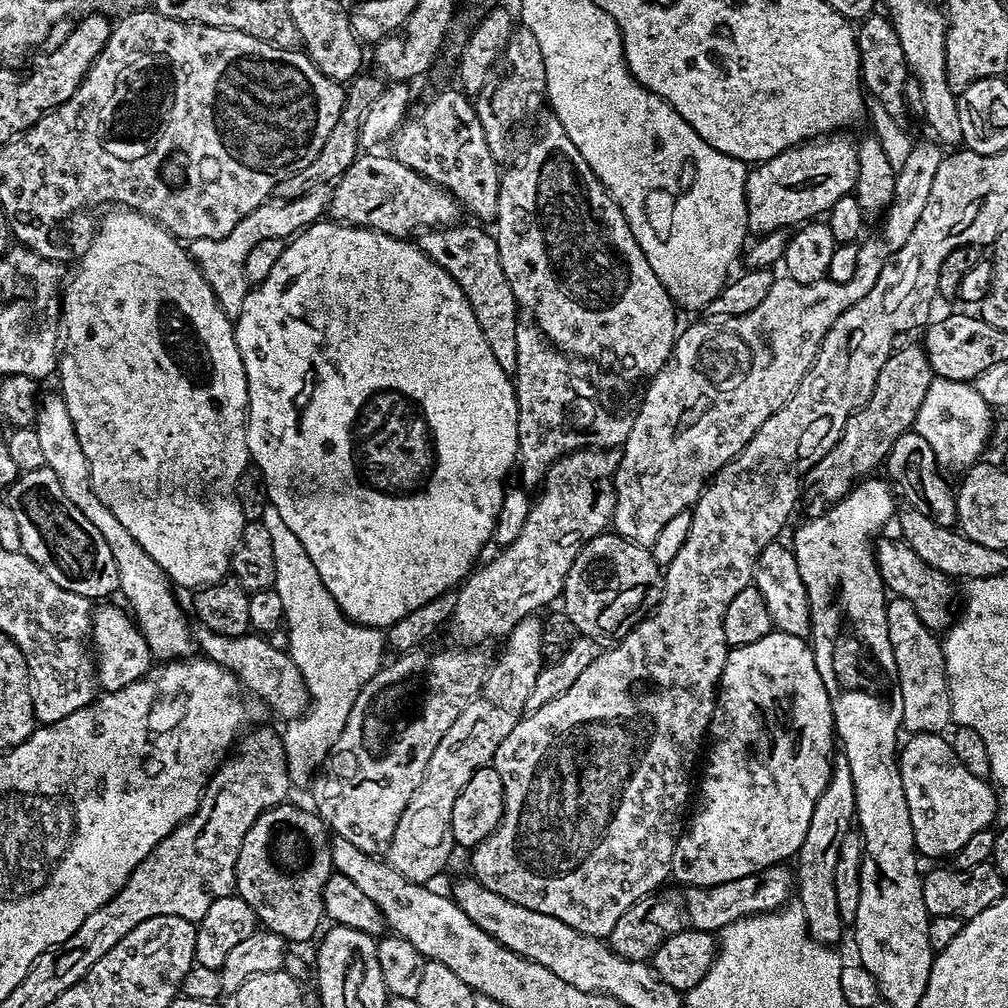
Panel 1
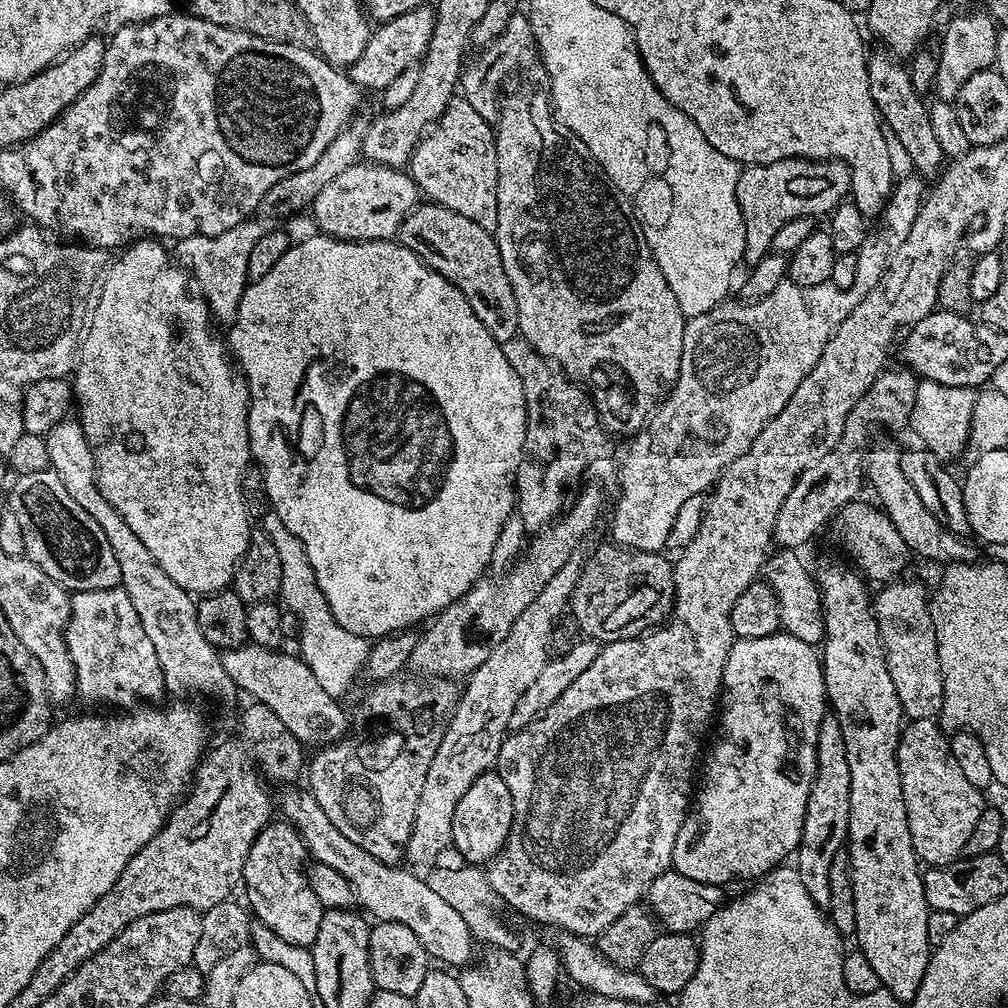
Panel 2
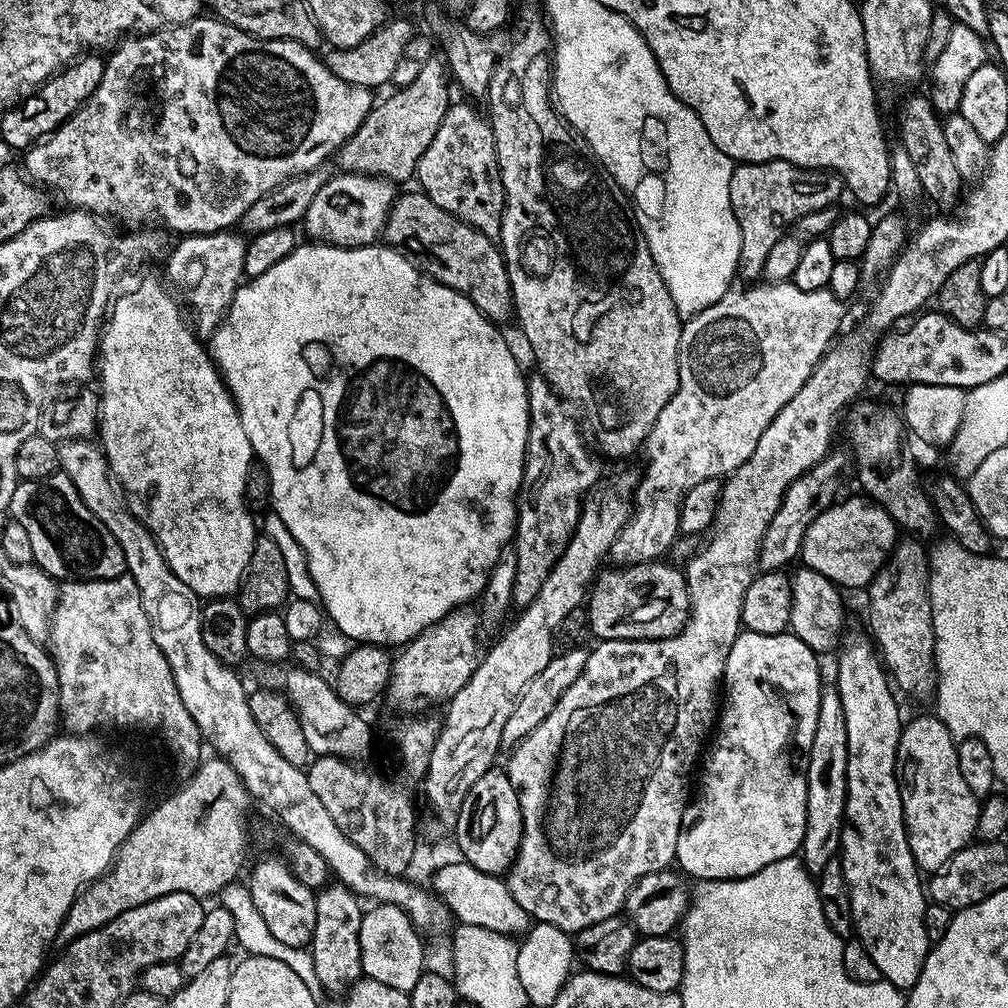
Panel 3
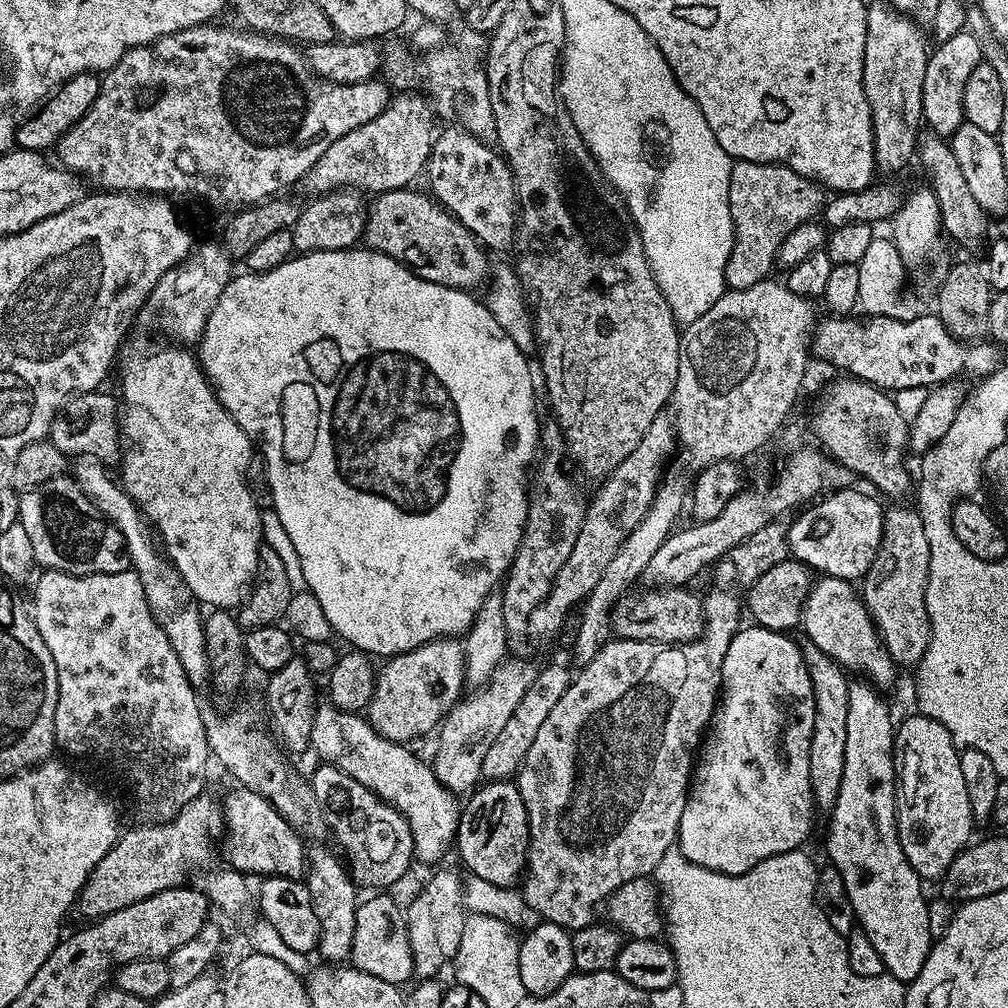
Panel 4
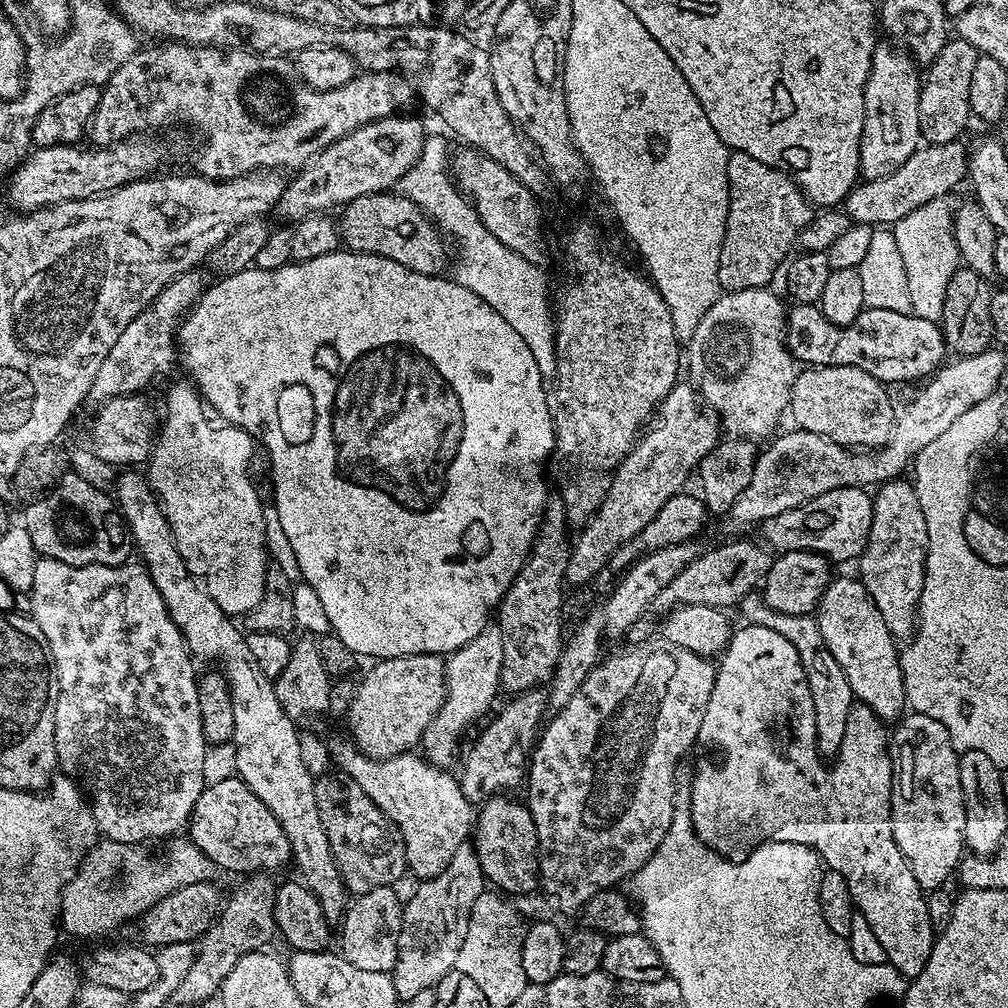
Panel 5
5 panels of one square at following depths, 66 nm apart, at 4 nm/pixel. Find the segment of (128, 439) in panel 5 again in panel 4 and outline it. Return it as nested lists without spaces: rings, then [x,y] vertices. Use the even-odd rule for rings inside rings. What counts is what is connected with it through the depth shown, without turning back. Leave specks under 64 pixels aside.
[[[104,391],[77,392],[75,396],[69,396],[54,418],[50,439],[54,446],[58,446],[58,450],[70,458],[93,456],[103,464],[112,466],[122,456],[122,408],[115,395],[112,397]]]

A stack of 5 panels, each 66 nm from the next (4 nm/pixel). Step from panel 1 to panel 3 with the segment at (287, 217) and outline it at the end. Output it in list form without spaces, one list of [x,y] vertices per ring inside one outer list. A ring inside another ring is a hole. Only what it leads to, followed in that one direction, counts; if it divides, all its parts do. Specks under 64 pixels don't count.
[[[232,230],[211,232],[205,236],[188,234],[181,240],[184,241],[173,250],[172,257],[168,260],[167,283],[183,297],[186,304],[188,299],[189,309],[192,307],[196,311],[196,320],[194,316],[196,335],[211,338],[226,318],[230,302],[245,279],[246,240],[243,235]]]

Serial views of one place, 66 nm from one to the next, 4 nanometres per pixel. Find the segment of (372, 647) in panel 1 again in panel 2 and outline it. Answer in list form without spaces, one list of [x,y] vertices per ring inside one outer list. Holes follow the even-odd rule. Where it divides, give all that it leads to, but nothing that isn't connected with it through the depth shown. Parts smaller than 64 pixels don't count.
[[[269,511],[262,521],[262,527],[270,534],[270,538],[274,538],[274,547],[278,550],[278,559],[282,562],[282,586],[279,599],[289,613],[292,611],[300,619],[300,629],[298,629],[302,646],[300,659],[306,662],[306,666],[310,666],[310,670],[314,670],[314,678],[318,678],[318,683],[321,684],[322,690],[326,690],[326,694],[344,698],[344,695],[351,690],[356,676],[358,680],[363,673],[370,647],[369,641],[365,637],[350,634],[350,630],[338,626],[314,578],[310,558],[306,558],[306,550],[302,542],[298,542],[298,538],[294,538],[294,534],[286,530],[286,522],[282,522],[282,518],[278,518],[276,512]]]

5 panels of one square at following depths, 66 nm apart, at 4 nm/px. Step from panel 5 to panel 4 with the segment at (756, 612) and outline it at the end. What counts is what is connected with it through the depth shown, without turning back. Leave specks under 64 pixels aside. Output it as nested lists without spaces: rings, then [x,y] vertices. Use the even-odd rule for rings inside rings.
[[[810,642],[800,644],[804,665],[810,674],[810,686],[814,698],[814,730],[810,742],[810,782],[812,802],[824,814],[831,813],[842,786],[842,774],[846,766],[846,714],[850,714],[849,677],[845,669],[831,660],[825,652]]]

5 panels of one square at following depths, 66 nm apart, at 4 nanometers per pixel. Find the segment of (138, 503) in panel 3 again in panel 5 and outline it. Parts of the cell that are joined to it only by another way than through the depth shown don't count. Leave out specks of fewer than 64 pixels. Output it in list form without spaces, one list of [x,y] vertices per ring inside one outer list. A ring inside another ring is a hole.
[[[185,382],[174,385],[164,400],[162,423],[146,464],[147,482],[160,501],[160,509],[174,534],[178,554],[182,554],[188,574],[196,577],[210,598],[214,598],[222,611],[233,618],[243,617],[244,613],[258,606],[270,567],[268,548],[264,545],[265,505],[260,503],[258,494],[254,494],[254,486],[248,477],[248,459],[253,447],[251,434],[213,419],[203,396],[191,383]]]

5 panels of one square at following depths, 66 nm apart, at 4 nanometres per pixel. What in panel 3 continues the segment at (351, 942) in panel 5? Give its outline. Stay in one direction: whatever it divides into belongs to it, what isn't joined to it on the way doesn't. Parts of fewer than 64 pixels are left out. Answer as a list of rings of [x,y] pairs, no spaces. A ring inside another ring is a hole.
[[[373,903],[364,913],[359,934],[363,975],[374,982],[391,986],[393,990],[411,994],[414,986],[418,986],[418,978],[422,978],[426,971],[424,944],[420,939],[421,933],[402,909],[393,904]]]

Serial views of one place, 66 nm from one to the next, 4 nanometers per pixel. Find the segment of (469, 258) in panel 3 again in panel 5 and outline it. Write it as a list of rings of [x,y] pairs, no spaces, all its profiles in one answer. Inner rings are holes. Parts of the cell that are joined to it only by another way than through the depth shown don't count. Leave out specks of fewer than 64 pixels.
[[[391,191],[370,193],[343,205],[340,213],[344,213],[338,216],[343,247],[350,252],[390,258],[398,262],[398,266],[406,266],[406,270],[414,270],[418,274],[441,275],[448,264],[448,252],[450,256],[445,237],[418,205],[403,194],[392,195]]]

